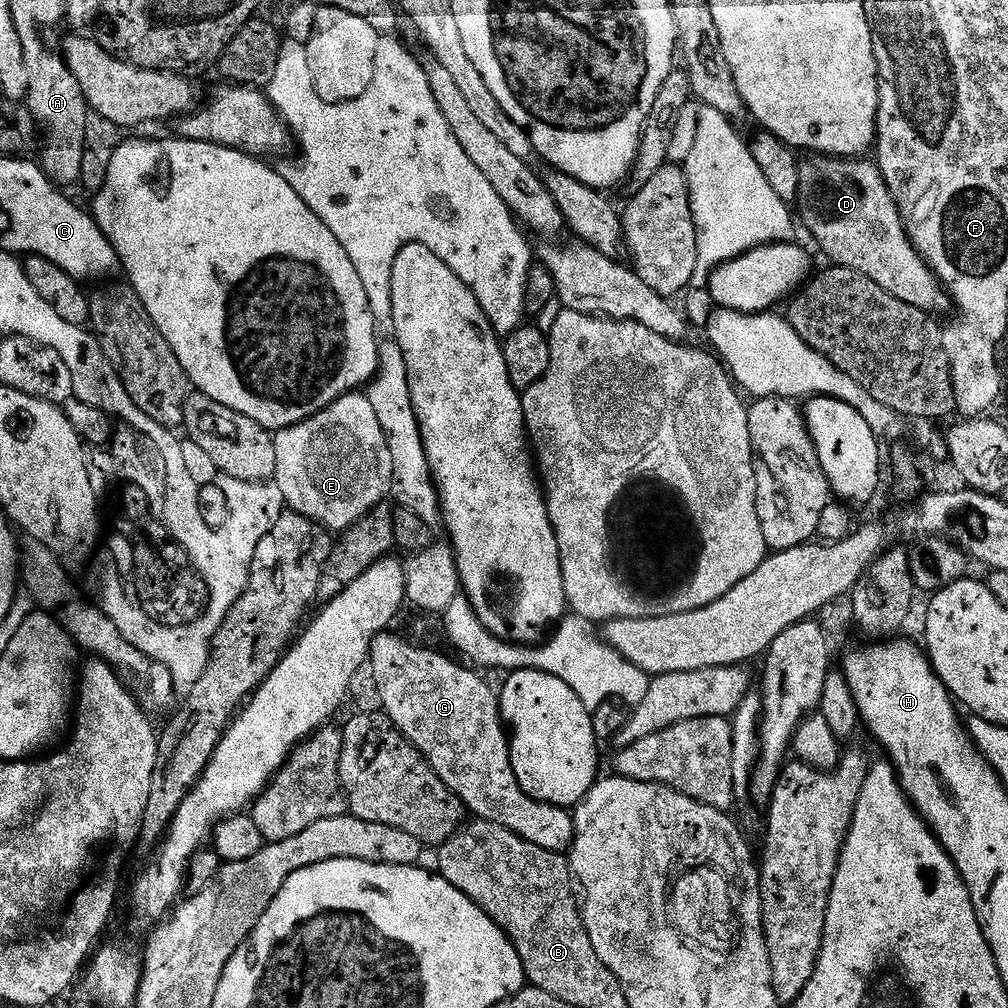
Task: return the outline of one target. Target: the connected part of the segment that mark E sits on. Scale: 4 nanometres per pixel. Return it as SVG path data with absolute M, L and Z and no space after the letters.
M363 391L347 392L326 410L275 433L274 455L278 458L274 483L285 505L300 516L310 518L332 534L343 534L389 499L394 478L390 442L378 422L378 414Z

